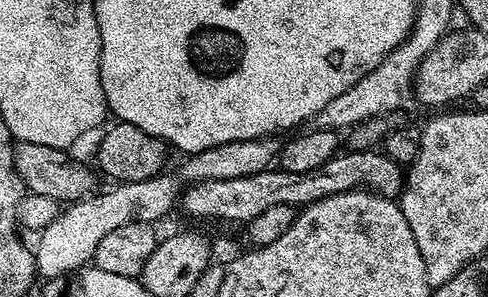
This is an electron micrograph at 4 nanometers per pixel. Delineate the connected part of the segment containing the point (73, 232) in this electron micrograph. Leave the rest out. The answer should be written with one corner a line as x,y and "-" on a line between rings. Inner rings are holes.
275,137
238,140
222,144
218,148
208,148
197,154
189,154
183,159
180,174
161,172
146,180
122,182
113,185
113,190
97,192
81,202
71,203
61,209
60,215
39,231
40,243
35,243
36,269
41,279
59,278
79,271
85,264
93,261
98,240
103,240
114,228
131,222
156,224
177,205
186,184
205,182
206,180
234,180
245,178
269,169
277,161
281,143

